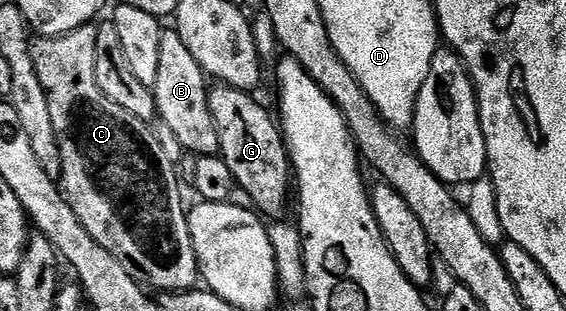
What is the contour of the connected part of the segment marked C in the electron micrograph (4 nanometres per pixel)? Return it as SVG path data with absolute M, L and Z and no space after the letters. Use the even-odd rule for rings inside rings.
M91 22L84 30L63 36L44 36L46 44L30 45L36 77L48 98L52 126L56 130L62 159L60 187L76 217L92 236L119 260L120 265L147 289L159 288L159 293L189 292L199 283L198 259L190 233L187 205L182 205L178 176L174 164L166 157L162 144L150 133L150 124L140 122L124 106L116 106L100 90L96 78L96 54L100 28Z

